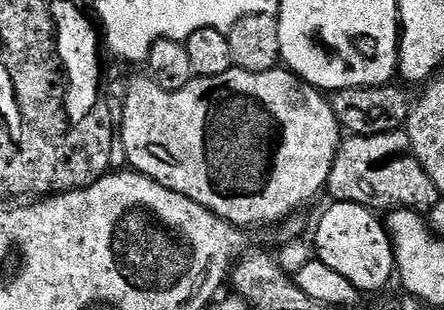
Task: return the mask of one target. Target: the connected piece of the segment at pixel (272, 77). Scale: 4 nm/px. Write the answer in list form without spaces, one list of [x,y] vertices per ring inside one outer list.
[[[277,68],[266,72],[246,72],[231,69],[222,72],[222,76],[202,78],[193,77],[181,90],[163,90],[151,77],[136,78],[128,86],[128,95],[124,98],[124,115],[118,118],[118,136],[126,148],[127,165],[135,173],[144,174],[150,180],[162,184],[162,188],[170,188],[170,192],[178,192],[214,212],[222,220],[241,228],[248,226],[272,226],[291,219],[295,210],[300,210],[319,190],[323,191],[328,184],[330,168],[336,159],[336,153],[342,141],[342,127],[334,116],[331,101],[315,86],[304,82],[297,74],[287,68]]]

